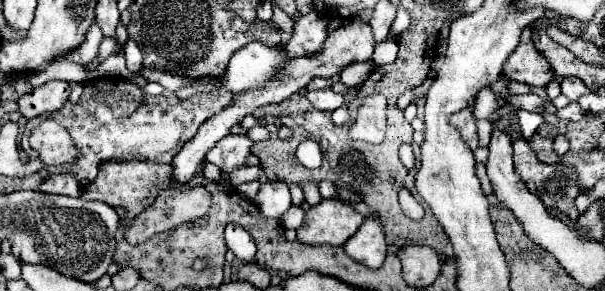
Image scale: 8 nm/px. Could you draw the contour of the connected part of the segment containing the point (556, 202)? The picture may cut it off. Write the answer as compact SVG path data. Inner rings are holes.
M518 138L512 142L514 148L514 164L516 164L516 172L520 172L520 176L524 176L524 182L528 184L528 188L532 188L532 192L536 192L536 196L544 198L544 202L550 208L560 210L562 214L566 214L570 220L578 220L578 210L574 206L574 198L580 194L578 188L578 180L576 174L572 172L572 168L568 168L566 164L544 164L536 158L536 154L532 152L528 140ZM516 144L516 146L514 146Z

